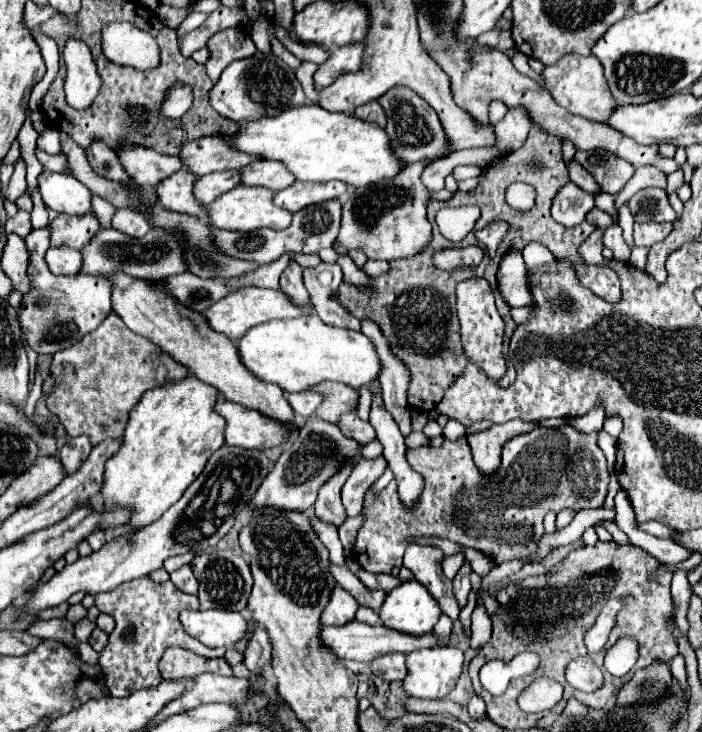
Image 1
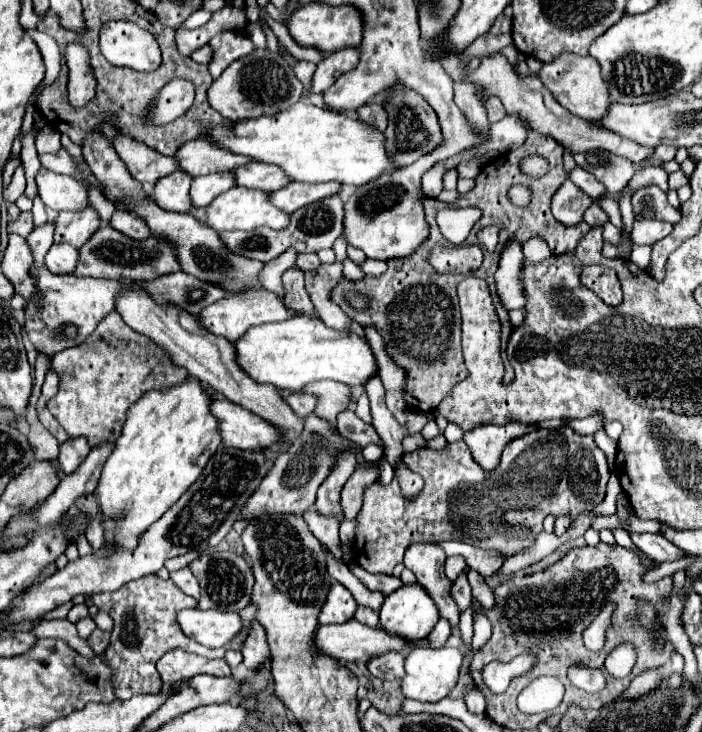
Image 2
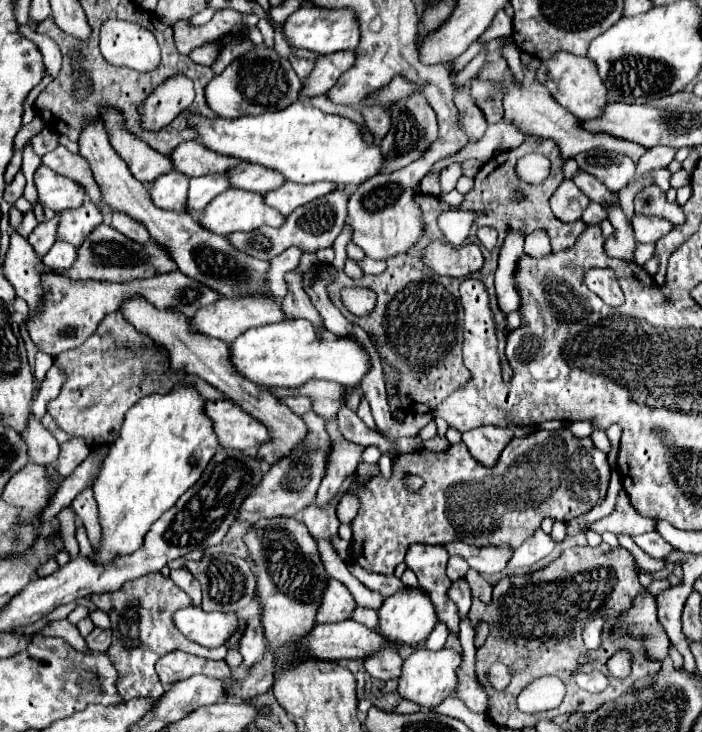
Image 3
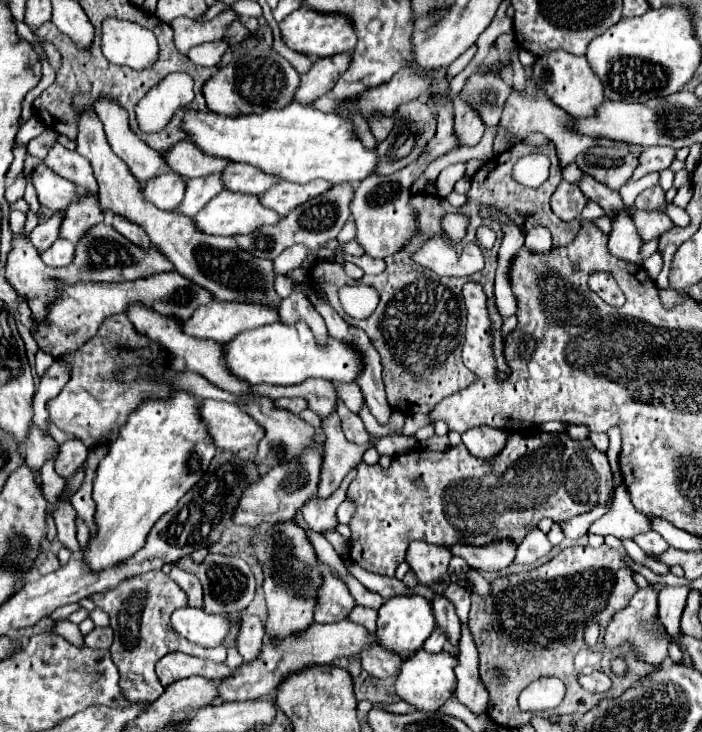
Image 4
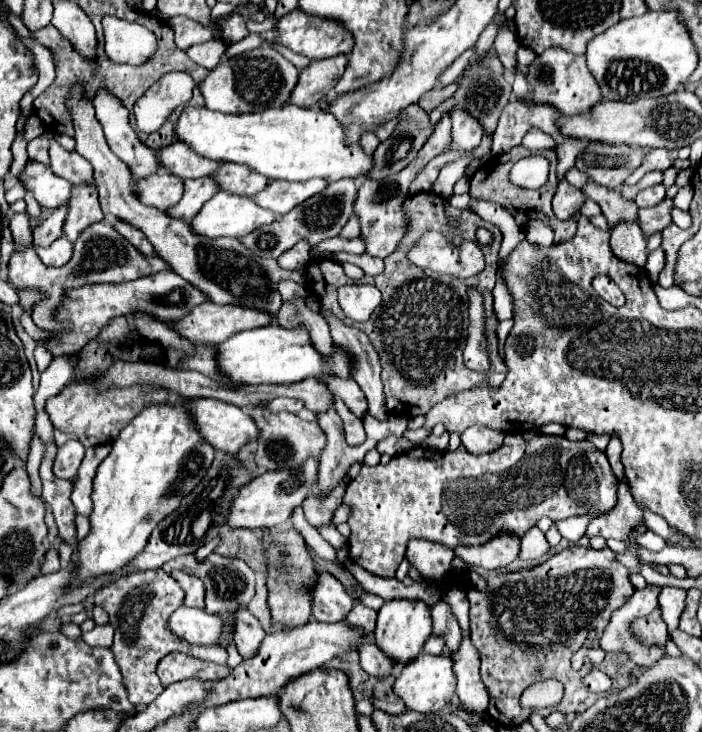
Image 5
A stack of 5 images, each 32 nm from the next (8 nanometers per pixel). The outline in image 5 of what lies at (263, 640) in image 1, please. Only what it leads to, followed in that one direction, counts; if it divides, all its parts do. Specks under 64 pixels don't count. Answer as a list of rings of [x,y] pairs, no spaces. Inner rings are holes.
[[[246,608],[234,610],[234,644],[244,658],[256,654],[256,648],[264,636],[266,632],[262,630],[256,616],[252,616]]]

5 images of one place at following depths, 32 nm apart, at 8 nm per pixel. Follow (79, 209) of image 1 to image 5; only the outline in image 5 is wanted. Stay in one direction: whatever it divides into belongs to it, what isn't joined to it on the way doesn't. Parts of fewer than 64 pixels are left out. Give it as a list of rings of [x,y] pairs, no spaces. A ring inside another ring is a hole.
[[[28,162],[26,168],[20,172],[20,180],[42,208],[54,210],[70,200],[72,184],[56,176],[48,166],[40,162]]]

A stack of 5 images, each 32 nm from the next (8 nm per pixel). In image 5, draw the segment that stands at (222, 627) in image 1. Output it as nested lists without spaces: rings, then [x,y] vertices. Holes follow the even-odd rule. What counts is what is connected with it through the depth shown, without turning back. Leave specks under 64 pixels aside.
[[[180,606],[168,618],[168,630],[190,644],[216,644],[222,634],[222,620],[200,608]]]

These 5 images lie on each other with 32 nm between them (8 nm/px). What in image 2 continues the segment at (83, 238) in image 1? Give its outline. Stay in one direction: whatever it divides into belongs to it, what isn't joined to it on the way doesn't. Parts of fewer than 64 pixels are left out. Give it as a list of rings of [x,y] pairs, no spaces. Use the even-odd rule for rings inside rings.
[[[90,204],[80,212],[60,212],[56,218],[54,242],[68,242],[74,248],[80,248],[96,228],[100,228],[100,216]]]

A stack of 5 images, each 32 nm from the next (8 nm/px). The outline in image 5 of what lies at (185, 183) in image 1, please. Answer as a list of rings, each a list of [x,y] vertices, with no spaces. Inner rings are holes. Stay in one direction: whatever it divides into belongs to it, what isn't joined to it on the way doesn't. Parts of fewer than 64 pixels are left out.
[[[158,172],[148,178],[134,180],[134,192],[142,204],[154,206],[158,210],[170,208],[182,196],[182,180],[170,172]]]

